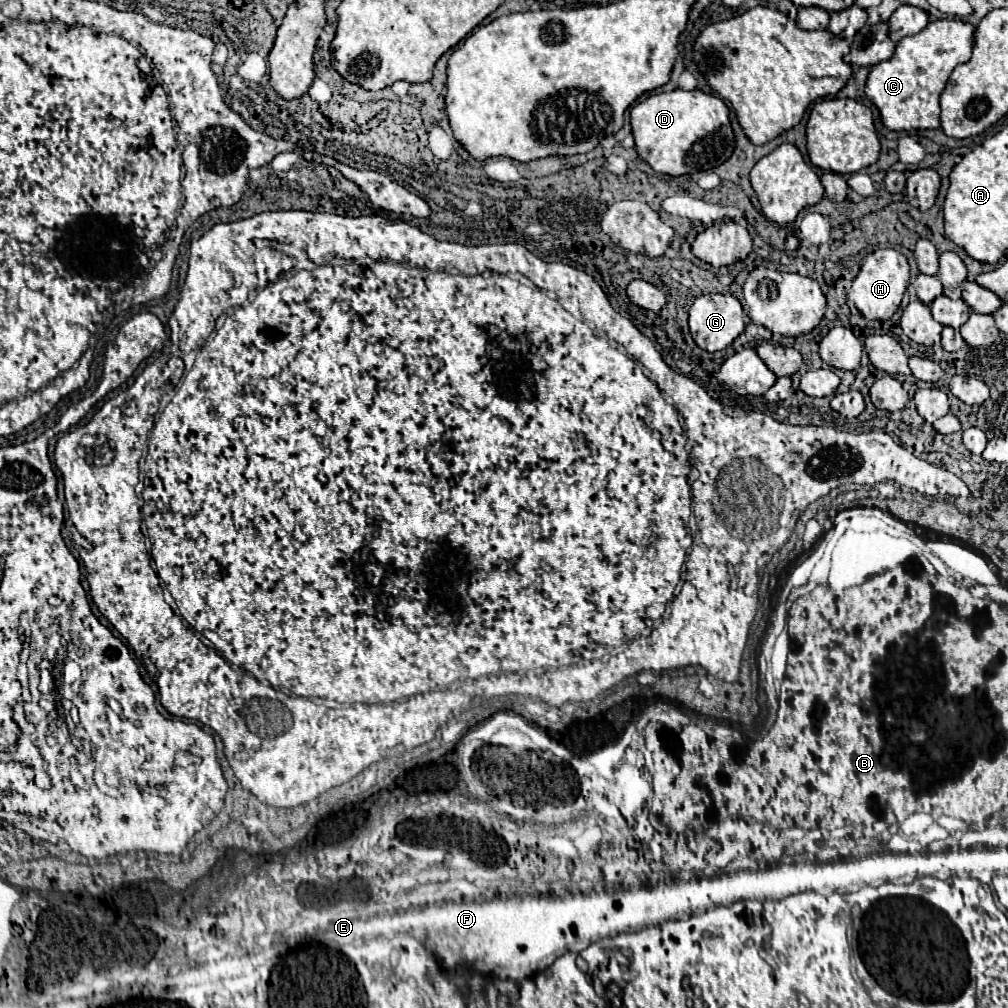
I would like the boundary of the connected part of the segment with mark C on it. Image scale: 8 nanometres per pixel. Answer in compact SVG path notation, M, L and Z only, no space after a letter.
M932 20L918 34L906 36L896 44L894 56L870 68L866 80L866 96L880 110L884 128L888 130L924 130L940 126L938 98L952 70L970 60L976 26L962 20Z

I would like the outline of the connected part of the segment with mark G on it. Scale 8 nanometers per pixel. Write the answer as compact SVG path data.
M706 294L690 308L688 326L698 348L718 352L730 346L744 332L744 310L730 294Z

